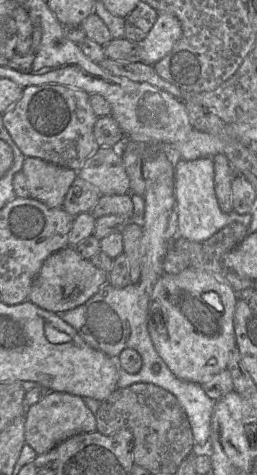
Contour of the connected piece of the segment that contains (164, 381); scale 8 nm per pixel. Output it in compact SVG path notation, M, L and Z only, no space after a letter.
M159 361L160 371L149 371L146 383L159 386L172 393L186 412L191 426L195 445L191 453L209 454L211 417L215 402L209 398L201 386L177 378L164 361Z

